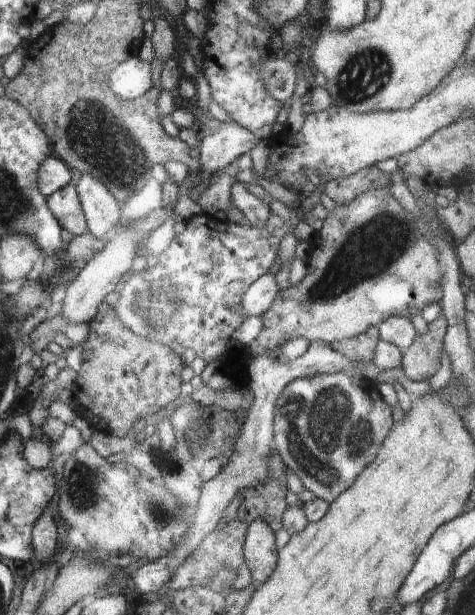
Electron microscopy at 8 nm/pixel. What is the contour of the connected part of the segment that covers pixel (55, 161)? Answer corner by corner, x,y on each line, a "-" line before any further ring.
52,154
39,167
39,173
37,173
39,191
45,198
49,198
55,191
69,185
71,177
70,168
60,158

